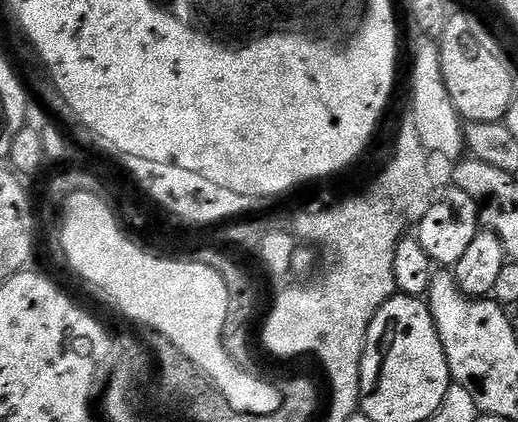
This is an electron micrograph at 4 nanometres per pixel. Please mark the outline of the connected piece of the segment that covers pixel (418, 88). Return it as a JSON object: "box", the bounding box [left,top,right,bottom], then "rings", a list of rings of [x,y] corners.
{"box":[409,40,464,160],"rings":[[[423,40],[423,43],[415,50],[415,59],[411,62],[411,110],[409,110],[409,116],[417,124],[417,136],[421,136],[421,144],[432,155],[440,154],[443,158],[455,160],[464,153],[464,123],[460,119],[453,100],[449,100],[449,88],[445,88],[445,76],[441,72],[438,41]]]}

